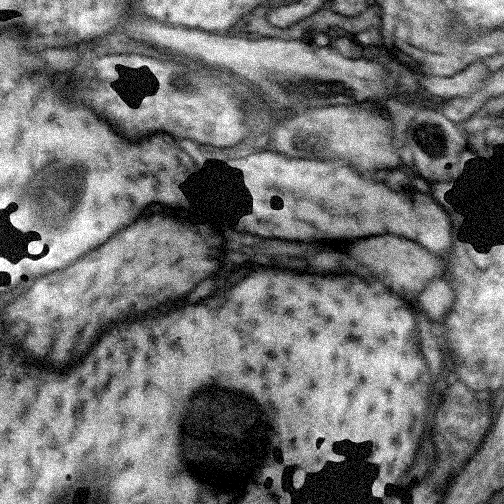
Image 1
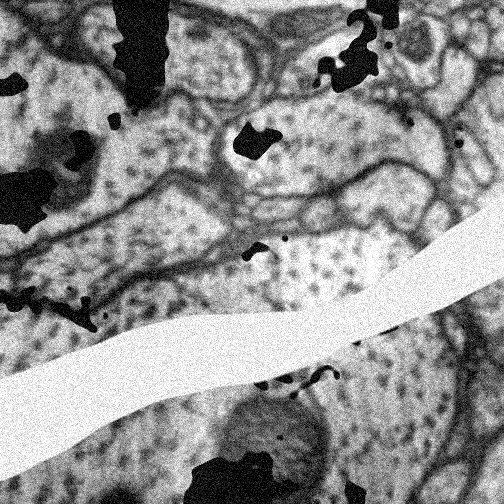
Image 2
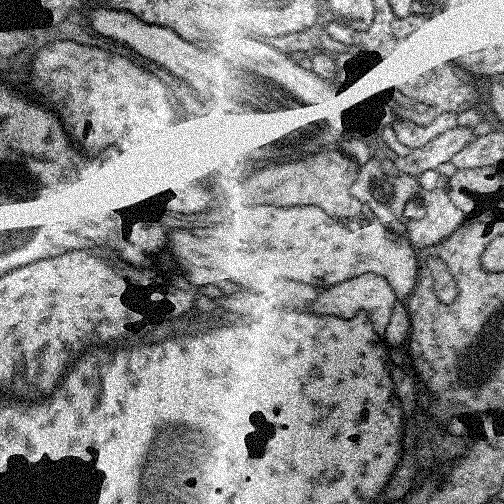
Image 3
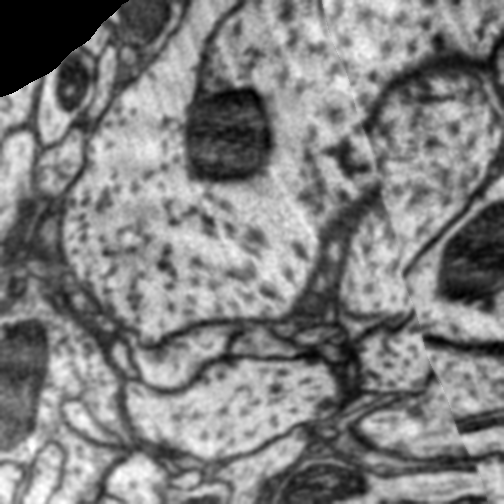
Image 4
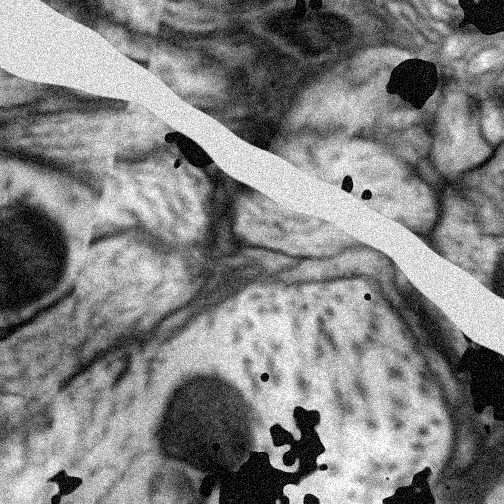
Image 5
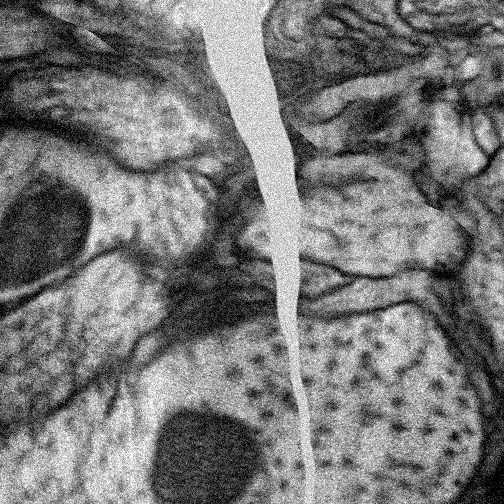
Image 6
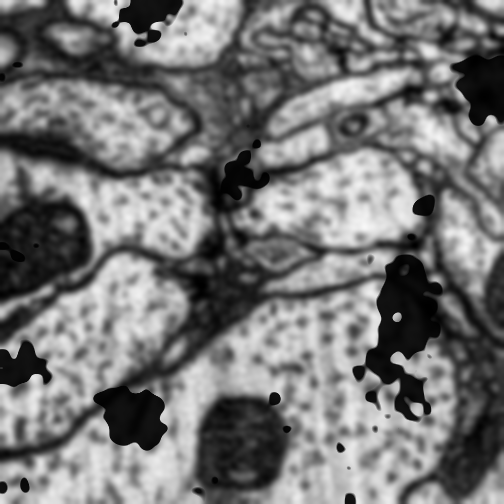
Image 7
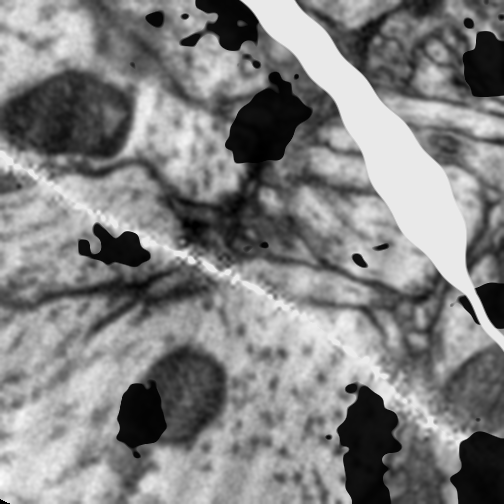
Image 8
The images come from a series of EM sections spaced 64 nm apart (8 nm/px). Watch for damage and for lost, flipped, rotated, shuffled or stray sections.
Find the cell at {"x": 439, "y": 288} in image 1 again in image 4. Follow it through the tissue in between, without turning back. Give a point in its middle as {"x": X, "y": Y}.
{"x": 118, "y": 351}

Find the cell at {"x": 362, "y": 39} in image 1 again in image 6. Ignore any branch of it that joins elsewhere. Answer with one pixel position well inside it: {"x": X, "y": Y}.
{"x": 341, "y": 13}

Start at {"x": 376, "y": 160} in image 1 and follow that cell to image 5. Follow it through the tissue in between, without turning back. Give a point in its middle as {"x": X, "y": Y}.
{"x": 327, "y": 102}

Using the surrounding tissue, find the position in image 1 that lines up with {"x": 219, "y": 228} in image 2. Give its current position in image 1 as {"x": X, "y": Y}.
{"x": 204, "y": 265}

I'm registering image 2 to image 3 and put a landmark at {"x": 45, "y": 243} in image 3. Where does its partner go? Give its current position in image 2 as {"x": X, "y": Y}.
{"x": 107, "y": 195}

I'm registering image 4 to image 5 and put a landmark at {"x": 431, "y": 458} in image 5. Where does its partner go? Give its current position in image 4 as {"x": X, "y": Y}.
{"x": 73, "y": 219}

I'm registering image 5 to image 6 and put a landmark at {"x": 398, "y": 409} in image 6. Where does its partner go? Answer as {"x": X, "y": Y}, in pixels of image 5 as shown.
{"x": 366, "y": 402}

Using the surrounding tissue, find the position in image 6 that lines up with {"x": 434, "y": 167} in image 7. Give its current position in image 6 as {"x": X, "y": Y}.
{"x": 443, "y": 174}

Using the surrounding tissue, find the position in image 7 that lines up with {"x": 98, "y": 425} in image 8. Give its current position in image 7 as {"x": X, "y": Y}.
{"x": 190, "y": 501}

